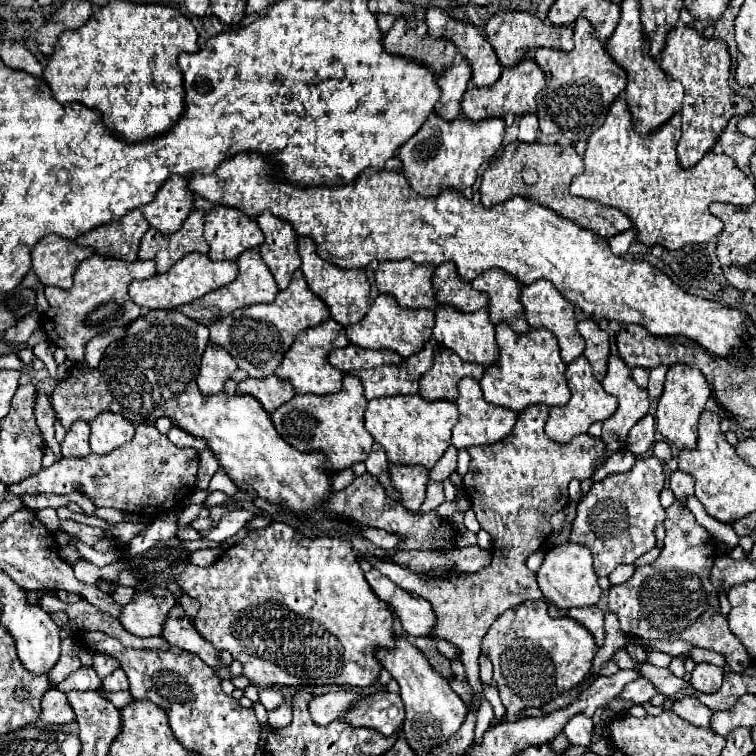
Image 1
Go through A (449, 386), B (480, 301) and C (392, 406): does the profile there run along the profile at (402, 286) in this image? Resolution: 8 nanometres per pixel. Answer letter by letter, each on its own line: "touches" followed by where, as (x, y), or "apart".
A: apart
B: touches (433, 287)
C: apart

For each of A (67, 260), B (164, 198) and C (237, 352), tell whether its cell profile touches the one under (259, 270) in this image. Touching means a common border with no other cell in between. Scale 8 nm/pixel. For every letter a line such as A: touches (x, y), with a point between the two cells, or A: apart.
A: apart
B: apart
C: touches (243, 307)

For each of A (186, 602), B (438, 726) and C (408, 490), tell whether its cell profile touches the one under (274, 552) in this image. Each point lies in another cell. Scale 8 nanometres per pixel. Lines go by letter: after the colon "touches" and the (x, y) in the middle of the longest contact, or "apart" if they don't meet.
A: touches (197, 602)
B: touches (382, 647)
C: apart

